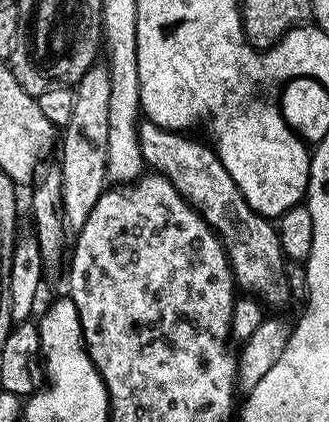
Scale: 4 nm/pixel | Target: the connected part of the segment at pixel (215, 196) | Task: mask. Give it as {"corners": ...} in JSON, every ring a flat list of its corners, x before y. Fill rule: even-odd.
{"corners":[[144,119,139,127,139,145,143,155,143,163,152,173,161,175,176,188,192,208,205,218,205,222,218,234,220,240,227,247,227,257,231,259,231,272,235,275,236,285,244,293,258,296,264,305,283,304,292,299,289,286,286,282,286,274,283,269,285,257,281,250,278,227,268,217,257,214,245,202,237,182,229,178,229,170,221,162,221,158,215,152,210,143,202,144,199,140,190,140,190,135,170,131,157,126,152,120]]}

